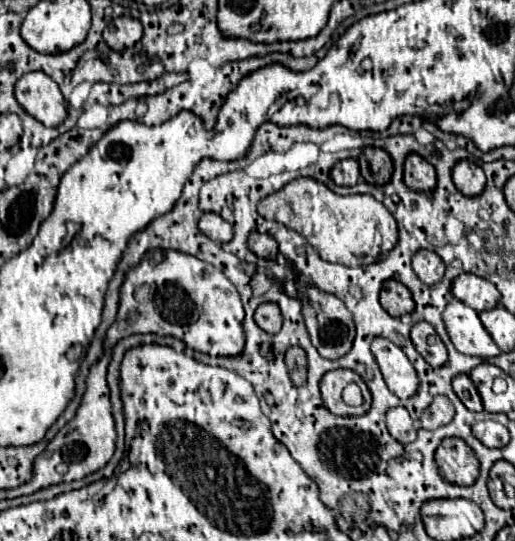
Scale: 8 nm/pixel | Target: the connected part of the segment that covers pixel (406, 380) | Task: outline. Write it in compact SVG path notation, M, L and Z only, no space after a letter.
M375 338L371 344L371 352L377 358L383 378L393 394L397 394L401 400L407 400L413 394L417 394L419 390L417 372L399 346L395 346L387 338Z

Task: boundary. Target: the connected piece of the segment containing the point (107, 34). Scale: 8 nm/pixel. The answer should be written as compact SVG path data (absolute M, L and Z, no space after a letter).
M113 18L107 28L103 30L103 40L113 50L125 50L131 48L135 42L139 42L143 36L143 26L135 18Z

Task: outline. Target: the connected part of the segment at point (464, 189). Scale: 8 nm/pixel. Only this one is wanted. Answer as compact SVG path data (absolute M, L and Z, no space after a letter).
M461 160L453 168L453 182L465 196L479 196L485 190L485 174L469 160Z

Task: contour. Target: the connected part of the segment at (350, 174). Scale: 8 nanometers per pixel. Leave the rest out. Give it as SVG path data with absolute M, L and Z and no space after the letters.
M341 160L331 170L331 178L339 186L355 186L359 182L359 162L357 160Z

